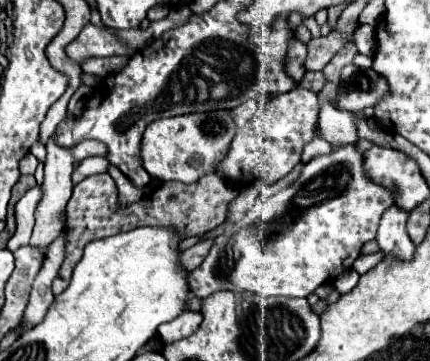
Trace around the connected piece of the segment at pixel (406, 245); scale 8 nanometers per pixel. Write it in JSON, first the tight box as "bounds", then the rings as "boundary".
{"bounds":[376,205,414,261],"boundary":[[[396,205],[384,211],[376,235],[378,249],[384,253],[384,257],[392,255],[398,261],[410,261],[414,257],[414,243],[406,233],[406,219],[408,213],[396,209]]]}

